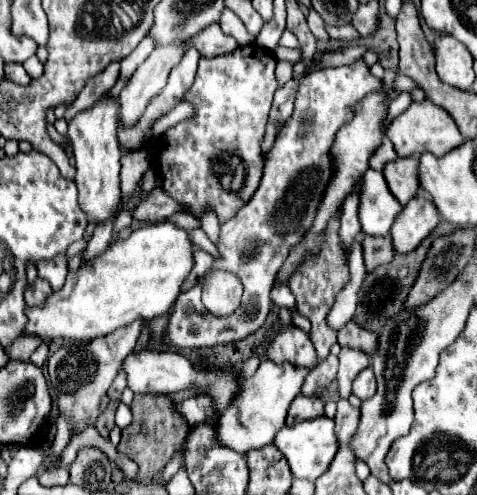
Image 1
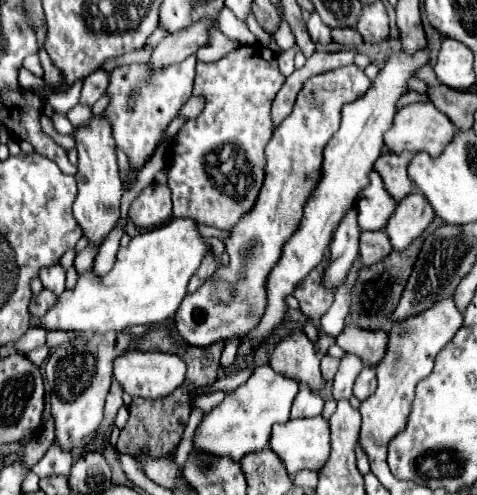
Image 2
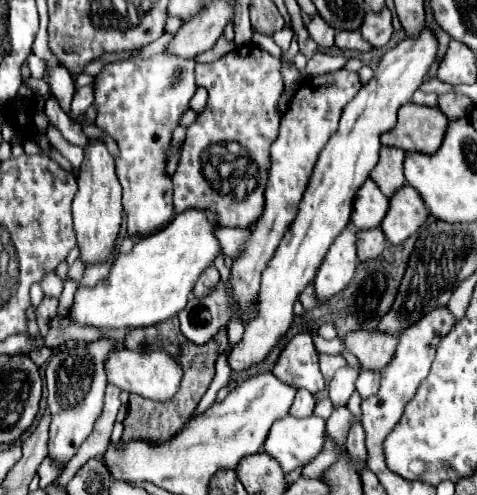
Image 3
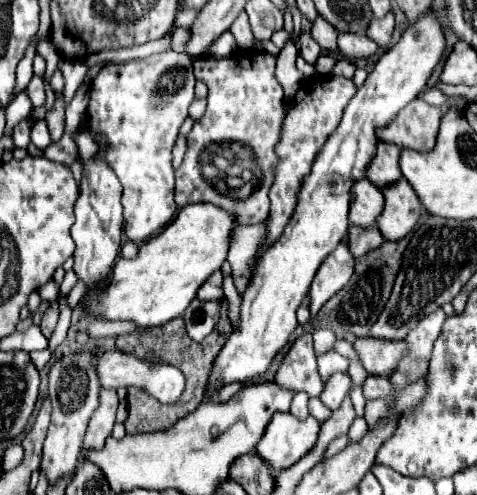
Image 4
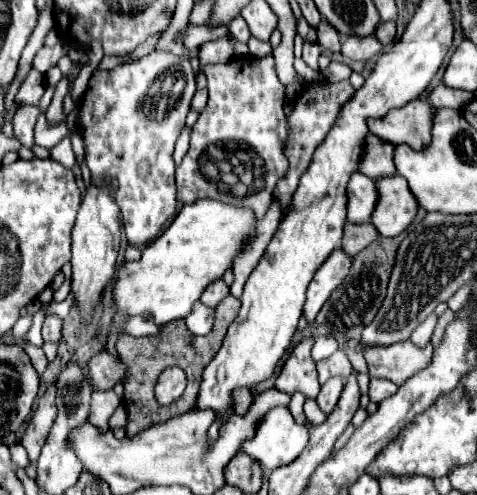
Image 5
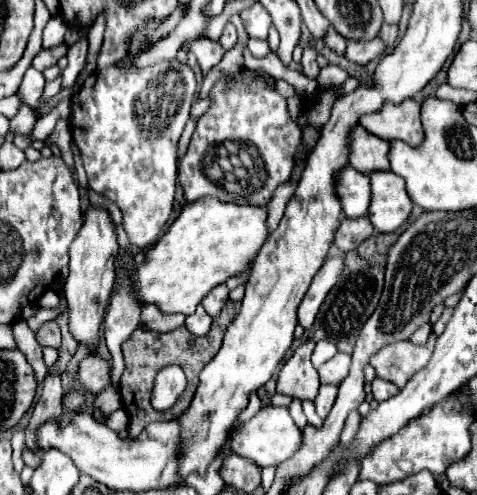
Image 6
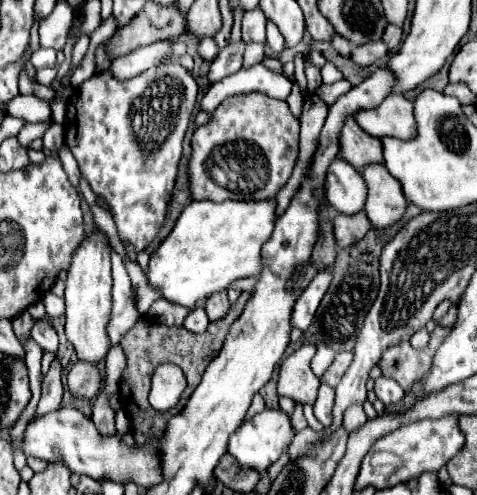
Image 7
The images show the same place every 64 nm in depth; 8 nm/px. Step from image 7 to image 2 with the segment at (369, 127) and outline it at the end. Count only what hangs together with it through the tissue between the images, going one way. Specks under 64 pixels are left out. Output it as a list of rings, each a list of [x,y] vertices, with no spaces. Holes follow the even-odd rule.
[[[414,102],[414,104],[404,106],[396,114],[394,126],[384,134],[384,144],[390,146],[390,150],[394,154],[408,150],[412,154],[428,152],[430,156],[440,156],[444,152],[444,148],[448,146],[448,142],[452,142],[454,134],[456,134],[456,126],[450,122],[450,118],[444,112],[434,108],[432,102]],[[416,120],[418,120],[418,124],[414,124]]]

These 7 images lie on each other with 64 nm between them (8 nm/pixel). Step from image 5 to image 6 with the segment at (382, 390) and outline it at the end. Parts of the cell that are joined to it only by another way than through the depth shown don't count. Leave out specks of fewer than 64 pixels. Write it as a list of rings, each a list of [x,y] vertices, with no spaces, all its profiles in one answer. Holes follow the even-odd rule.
[[[374,378],[372,380],[372,396],[376,402],[382,402],[382,400],[388,400],[390,396],[394,396],[398,392],[398,388],[388,382],[388,380],[382,380],[382,378]]]

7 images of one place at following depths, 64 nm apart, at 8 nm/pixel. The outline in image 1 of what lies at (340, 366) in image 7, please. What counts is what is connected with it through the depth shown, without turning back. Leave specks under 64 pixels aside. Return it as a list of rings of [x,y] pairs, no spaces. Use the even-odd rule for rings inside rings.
[[[328,356],[322,362],[318,362],[318,366],[306,376],[304,386],[302,386],[302,394],[304,396],[314,396],[316,392],[326,392],[328,386],[332,384],[332,380],[338,374],[338,358],[336,356]]]

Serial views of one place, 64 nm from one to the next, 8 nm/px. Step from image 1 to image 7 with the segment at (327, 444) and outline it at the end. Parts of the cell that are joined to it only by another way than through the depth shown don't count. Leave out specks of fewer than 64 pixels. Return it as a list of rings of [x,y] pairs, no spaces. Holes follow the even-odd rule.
[[[266,408],[264,412],[256,414],[252,420],[244,420],[234,434],[230,436],[228,442],[228,452],[232,456],[236,456],[236,460],[240,460],[240,464],[248,466],[248,468],[256,468],[256,472],[266,472],[270,464],[274,464],[292,444],[294,438],[294,428],[290,422],[290,416],[282,410],[272,410]]]

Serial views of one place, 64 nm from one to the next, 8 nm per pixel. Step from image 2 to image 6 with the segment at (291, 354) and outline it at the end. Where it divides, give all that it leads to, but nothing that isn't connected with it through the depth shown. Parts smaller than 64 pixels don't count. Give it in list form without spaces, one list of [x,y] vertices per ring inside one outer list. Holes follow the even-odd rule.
[[[308,340],[300,344],[292,358],[286,360],[286,364],[280,370],[278,376],[278,386],[276,392],[288,394],[290,398],[300,398],[300,400],[314,400],[318,394],[318,372],[310,362],[314,350],[314,342]]]

